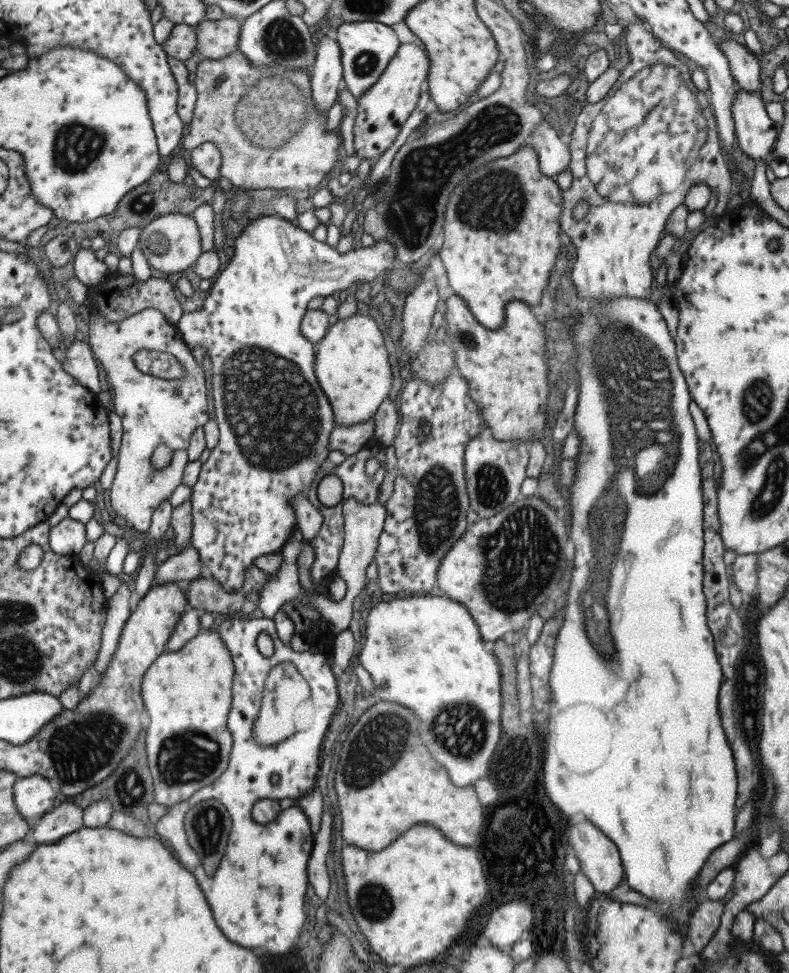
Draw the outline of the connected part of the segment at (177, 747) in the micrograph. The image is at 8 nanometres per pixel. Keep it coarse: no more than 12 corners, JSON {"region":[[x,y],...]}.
{"region":[[201,630],[146,670],[154,802],[229,763],[235,667]]}

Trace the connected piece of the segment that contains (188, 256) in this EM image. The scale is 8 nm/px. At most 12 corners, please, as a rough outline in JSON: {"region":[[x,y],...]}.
{"region":[[173,213],[140,230],[148,264],[182,272],[203,254],[192,216]]}

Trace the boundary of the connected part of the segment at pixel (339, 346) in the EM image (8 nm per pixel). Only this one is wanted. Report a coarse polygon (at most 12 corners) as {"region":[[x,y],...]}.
{"region":[[338,320],[315,375],[336,425],[373,418],[392,388],[378,323]]}

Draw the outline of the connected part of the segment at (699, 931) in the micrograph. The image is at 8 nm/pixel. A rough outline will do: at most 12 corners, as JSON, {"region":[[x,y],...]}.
{"region":[[707,898],[694,908],[686,936],[702,951],[720,926],[725,904]]}

